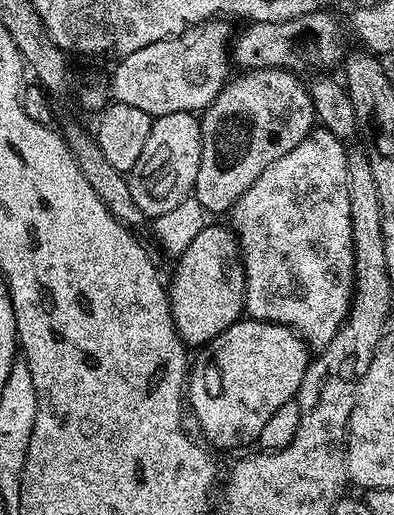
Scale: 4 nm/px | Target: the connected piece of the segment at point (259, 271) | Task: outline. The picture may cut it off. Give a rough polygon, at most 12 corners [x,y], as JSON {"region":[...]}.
{"region":[[313,129],[230,211],[244,314],[312,348],[352,305],[348,150]]}

